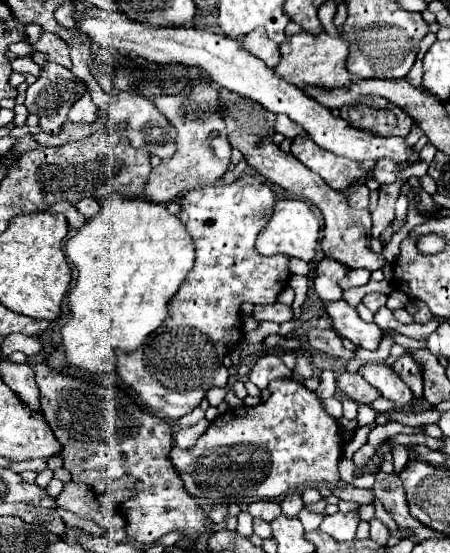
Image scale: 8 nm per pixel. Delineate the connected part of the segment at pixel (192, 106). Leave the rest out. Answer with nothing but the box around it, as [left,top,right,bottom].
[144,80,230,204]

